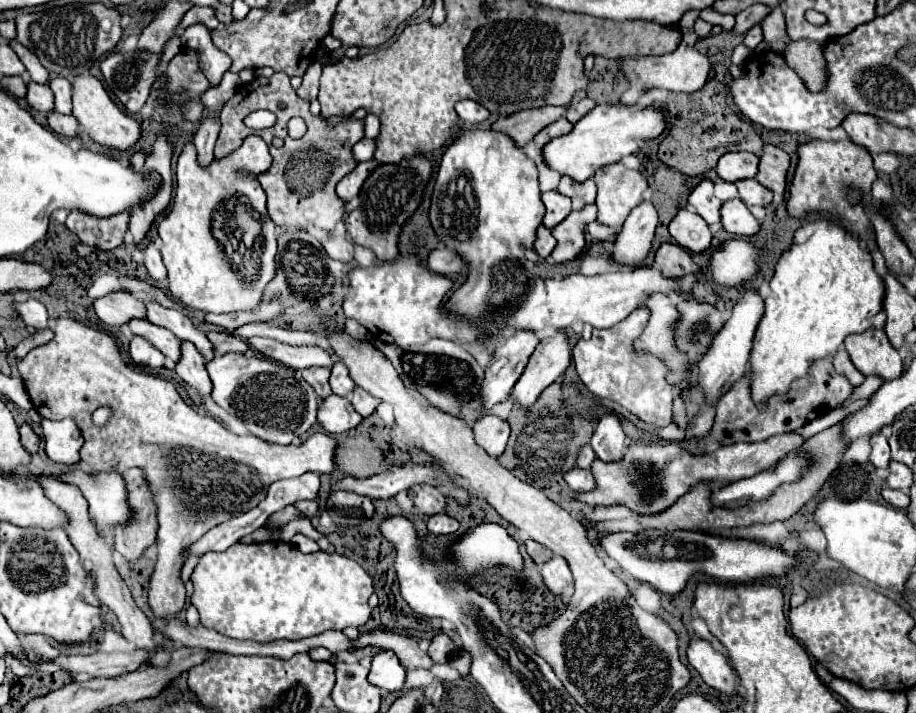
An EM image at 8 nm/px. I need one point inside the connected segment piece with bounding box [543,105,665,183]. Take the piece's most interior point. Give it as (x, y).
(608, 132)

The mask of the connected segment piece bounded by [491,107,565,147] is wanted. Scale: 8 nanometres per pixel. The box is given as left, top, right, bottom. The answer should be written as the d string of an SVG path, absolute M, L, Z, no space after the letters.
M543 107L539 111L519 111L511 117L499 117L491 129L509 135L517 147L523 147L531 143L541 129L545 129L547 125L563 117L563 113L565 107Z

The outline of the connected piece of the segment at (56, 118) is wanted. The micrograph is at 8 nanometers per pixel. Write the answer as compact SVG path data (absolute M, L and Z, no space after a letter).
M51 111L47 117L47 123L55 133L65 137L75 137L79 133L79 123L73 115L61 115L57 111Z

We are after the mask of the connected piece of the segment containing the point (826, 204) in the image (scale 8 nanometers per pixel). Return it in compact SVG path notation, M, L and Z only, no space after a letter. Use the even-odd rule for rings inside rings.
M851 139L845 141L811 141L799 147L799 165L789 189L787 213L791 217L803 217L805 211L827 211L829 217L841 223L849 223L849 231L859 237L869 251L877 251L877 243L871 239L871 223L867 217L867 203L871 201L871 183L877 179L873 159L867 149L855 145ZM857 189L861 193L859 203L851 203L847 191Z

